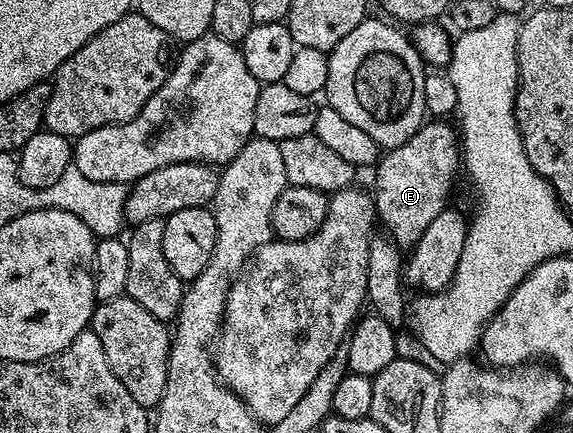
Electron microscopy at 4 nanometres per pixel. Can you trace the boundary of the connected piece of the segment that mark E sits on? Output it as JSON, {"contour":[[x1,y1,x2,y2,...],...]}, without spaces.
{"contour":[[448,121,425,122,406,142,391,148,375,164,376,217,379,226,382,225,389,231,385,232,397,248,415,247,422,233,426,233,430,221,434,221,434,217,446,210,456,170,459,172,461,167,462,151,458,146,458,135,453,124,451,127]]}

